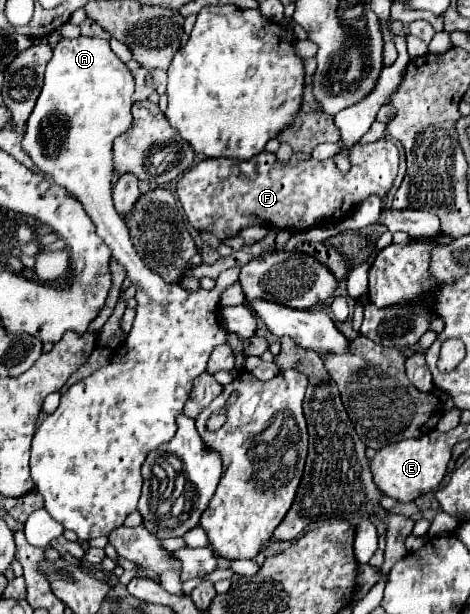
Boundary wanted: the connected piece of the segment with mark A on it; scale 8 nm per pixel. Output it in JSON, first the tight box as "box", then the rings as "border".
{"box":[22,37,240,539],"border":[[[76,37],[62,39],[54,47],[54,57],[46,67],[46,79],[36,107],[26,123],[26,135],[22,141],[24,151],[32,157],[34,165],[54,179],[58,185],[66,187],[86,209],[96,225],[96,233],[110,247],[112,257],[128,271],[128,279],[136,285],[136,319],[128,339],[114,349],[112,361],[92,373],[90,377],[74,383],[60,399],[60,407],[48,415],[36,429],[30,455],[30,471],[36,483],[36,491],[44,497],[44,509],[60,523],[64,529],[74,531],[78,539],[94,539],[108,535],[112,529],[120,527],[124,519],[136,511],[140,499],[142,475],[140,467],[150,453],[162,443],[170,441],[176,431],[176,415],[182,411],[192,381],[196,375],[206,371],[208,357],[216,345],[226,343],[228,331],[218,323],[218,301],[220,293],[238,281],[240,267],[232,267],[220,273],[216,287],[212,291],[186,291],[178,283],[166,283],[150,271],[138,257],[124,219],[116,213],[112,203],[112,141],[130,127],[130,107],[132,107],[134,79],[128,67],[112,53],[110,43],[98,37]]]}

